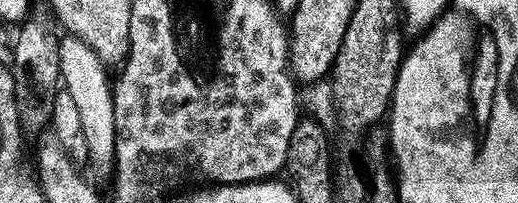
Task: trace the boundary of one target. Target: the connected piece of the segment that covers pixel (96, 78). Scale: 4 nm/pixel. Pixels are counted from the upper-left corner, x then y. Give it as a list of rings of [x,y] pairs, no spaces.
[[[68,36],[60,43],[63,89],[74,96],[80,109],[82,124],[86,131],[88,162],[100,174],[111,175],[116,168],[116,109],[114,108],[114,86],[108,82],[109,67],[82,40]]]

